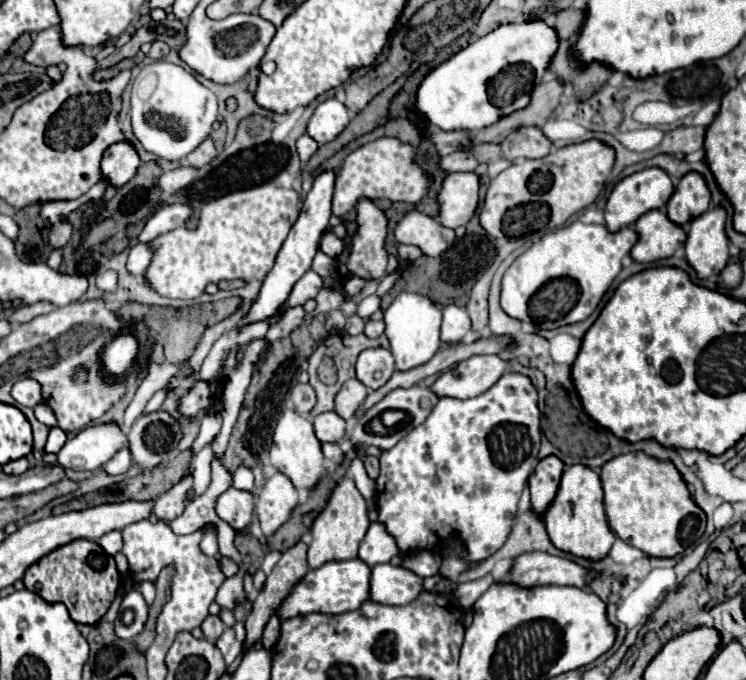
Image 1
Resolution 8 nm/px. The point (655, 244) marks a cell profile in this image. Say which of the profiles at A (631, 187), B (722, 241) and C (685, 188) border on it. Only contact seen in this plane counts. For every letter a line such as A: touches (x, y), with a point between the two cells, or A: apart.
A: touches (645, 213)
B: touches (685, 239)
C: touches (672, 220)

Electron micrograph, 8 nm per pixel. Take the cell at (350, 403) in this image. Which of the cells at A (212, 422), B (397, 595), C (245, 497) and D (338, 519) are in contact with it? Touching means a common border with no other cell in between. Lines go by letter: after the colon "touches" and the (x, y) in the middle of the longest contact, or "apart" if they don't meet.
A: apart
B: apart
C: apart
D: apart

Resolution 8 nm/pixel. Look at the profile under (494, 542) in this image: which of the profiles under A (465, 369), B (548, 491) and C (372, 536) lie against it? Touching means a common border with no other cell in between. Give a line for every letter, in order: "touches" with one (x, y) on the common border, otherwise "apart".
A: touches (479, 393)
B: touches (532, 472)
C: touches (391, 534)

